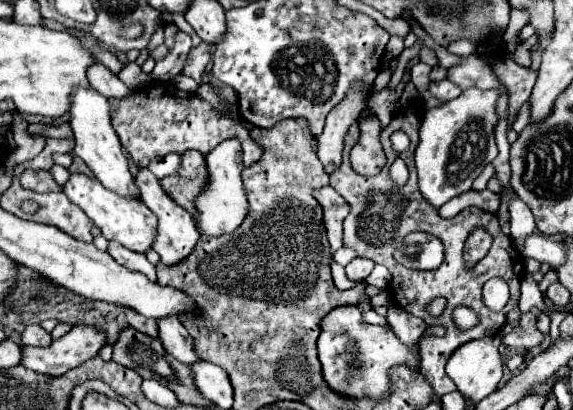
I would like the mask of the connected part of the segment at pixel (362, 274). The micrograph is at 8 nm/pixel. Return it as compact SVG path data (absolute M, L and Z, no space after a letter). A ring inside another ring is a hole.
M353 258L353 260L345 266L347 278L349 278L349 280L355 280L355 282L361 282L361 280L365 280L365 278L371 274L373 266L375 266L375 264L373 264L371 260L367 260L367 258Z

